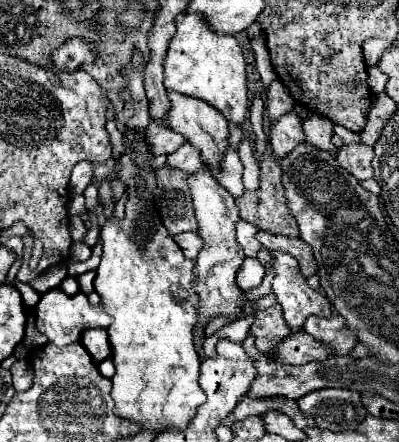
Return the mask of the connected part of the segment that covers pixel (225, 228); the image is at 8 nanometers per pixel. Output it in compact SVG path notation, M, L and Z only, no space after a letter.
M208 168L200 172L192 172L190 182L190 192L192 192L192 202L196 210L196 218L200 224L200 236L204 238L206 246L196 258L196 292L200 296L198 304L198 322L200 320L212 320L214 316L228 316L230 322L234 322L244 306L244 296L242 290L236 286L236 270L240 268L242 260L246 258L242 248L236 244L236 232L234 224L240 218L238 216L238 206L232 198L232 194L220 186L208 172Z

